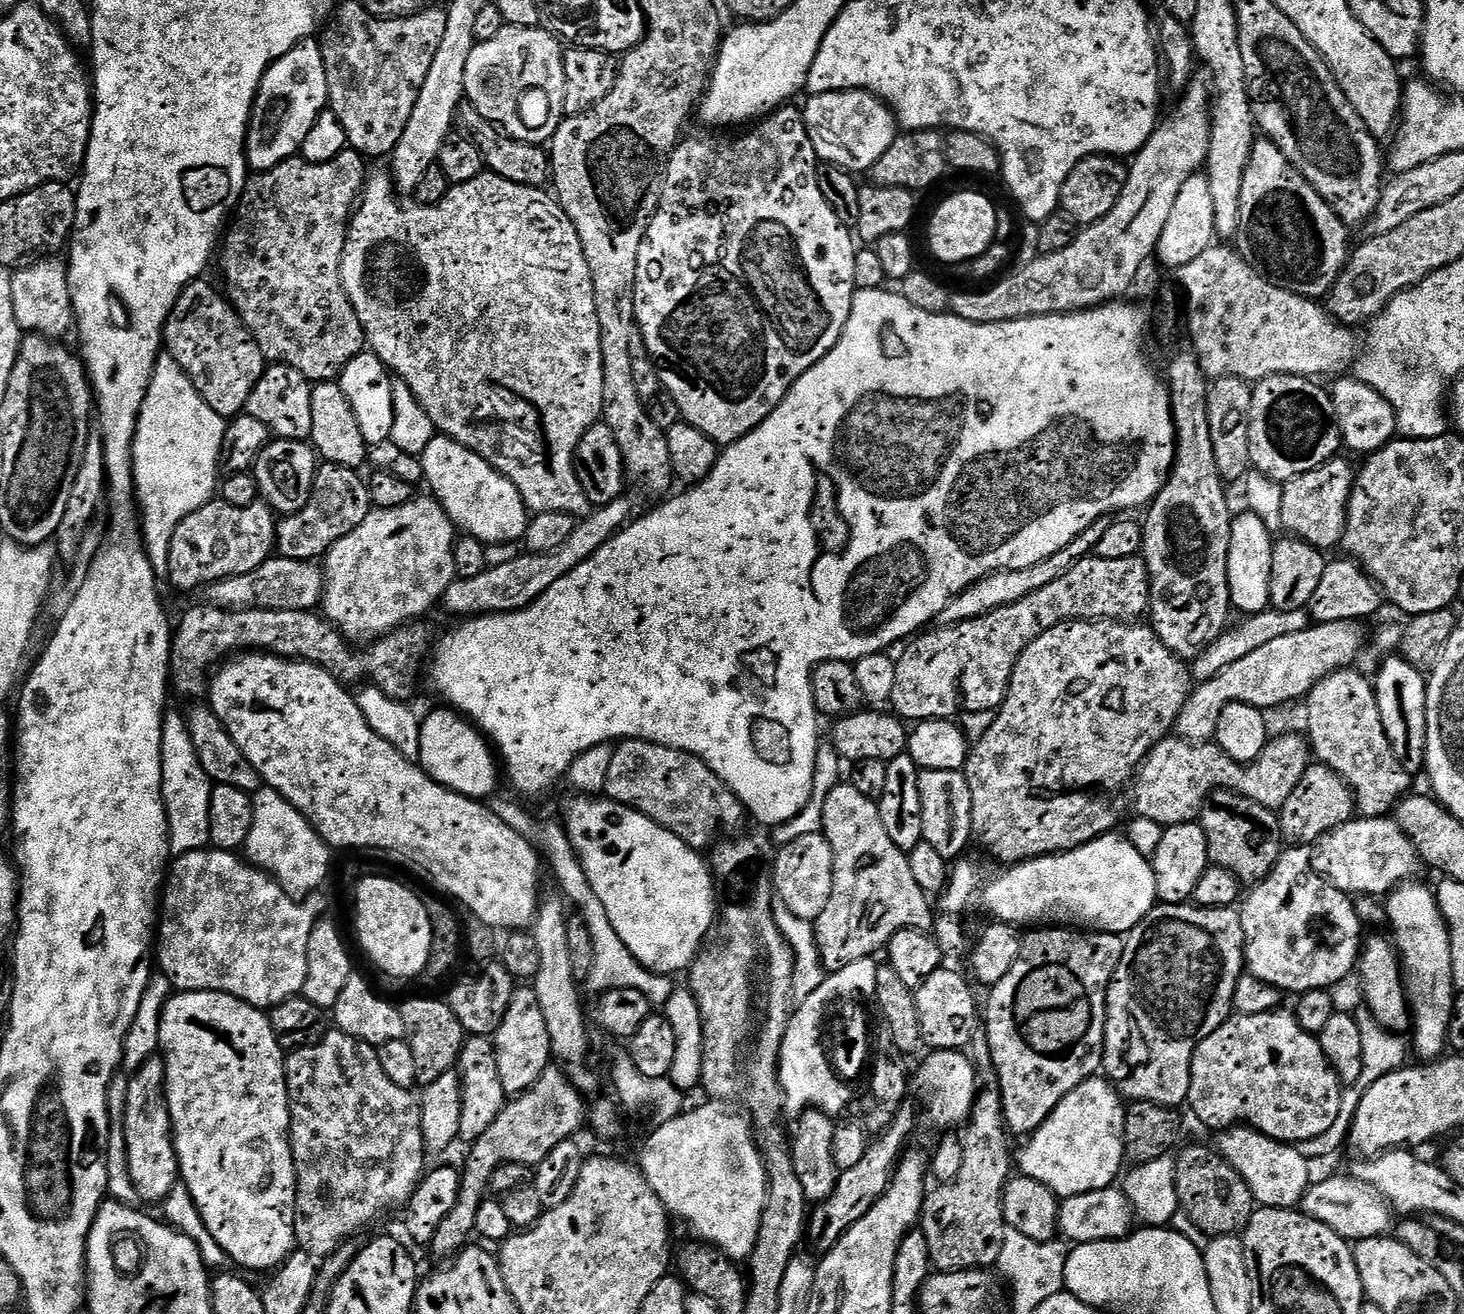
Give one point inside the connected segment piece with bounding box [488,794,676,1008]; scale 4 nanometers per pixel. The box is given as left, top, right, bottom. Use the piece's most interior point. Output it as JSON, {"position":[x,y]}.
{"position":[615,967]}

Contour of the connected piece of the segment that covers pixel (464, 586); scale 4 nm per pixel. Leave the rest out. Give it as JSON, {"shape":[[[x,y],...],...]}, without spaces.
{"shape":[[[623,495],[609,504],[599,505],[577,523],[574,534],[558,550],[546,554],[523,554],[524,556],[512,556],[501,564],[493,563],[482,574],[474,578],[455,579],[446,590],[442,601],[445,608],[456,618],[471,618],[474,616],[490,616],[493,612],[517,612],[520,608],[526,608],[533,604],[543,592],[550,590],[558,578],[566,578],[574,566],[586,562],[586,558],[593,556],[603,544],[615,536],[621,528],[625,527],[633,519],[632,504],[629,497]]]}

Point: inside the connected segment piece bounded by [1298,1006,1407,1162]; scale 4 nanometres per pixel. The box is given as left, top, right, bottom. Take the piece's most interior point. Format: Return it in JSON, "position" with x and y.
{"position":[1383,1053]}

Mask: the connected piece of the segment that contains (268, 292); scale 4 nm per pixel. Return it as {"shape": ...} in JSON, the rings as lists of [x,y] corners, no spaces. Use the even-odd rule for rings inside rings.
{"shape":[[[347,147],[342,154],[338,154],[338,158],[334,158],[330,162],[311,164],[310,161],[303,158],[293,158],[283,160],[281,164],[265,172],[249,175],[248,181],[244,183],[244,192],[240,196],[240,203],[234,209],[234,219],[231,221],[231,224],[233,223],[232,229],[230,229],[230,224],[226,232],[226,239],[222,244],[222,252],[224,248],[224,276],[228,279],[226,295],[231,300],[233,308],[240,313],[240,320],[250,330],[254,342],[258,342],[265,361],[294,366],[294,370],[298,370],[307,380],[313,382],[335,381],[346,365],[357,355],[363,353],[366,348],[364,327],[362,322],[358,322],[358,314],[354,314],[354,306],[340,281],[342,254],[346,246],[350,221],[366,183],[364,164],[366,164],[365,157],[361,156],[356,149]]]}

